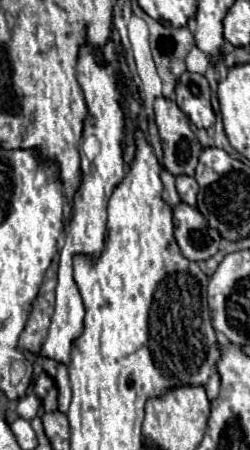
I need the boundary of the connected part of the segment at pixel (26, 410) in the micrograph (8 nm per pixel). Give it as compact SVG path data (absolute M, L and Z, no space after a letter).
M30 393L30 395L26 395L26 397L22 397L20 399L20 403L18 403L18 413L24 417L24 419L34 419L36 415L38 415L38 407L40 407L40 401L38 401L38 397L34 395L34 393Z

